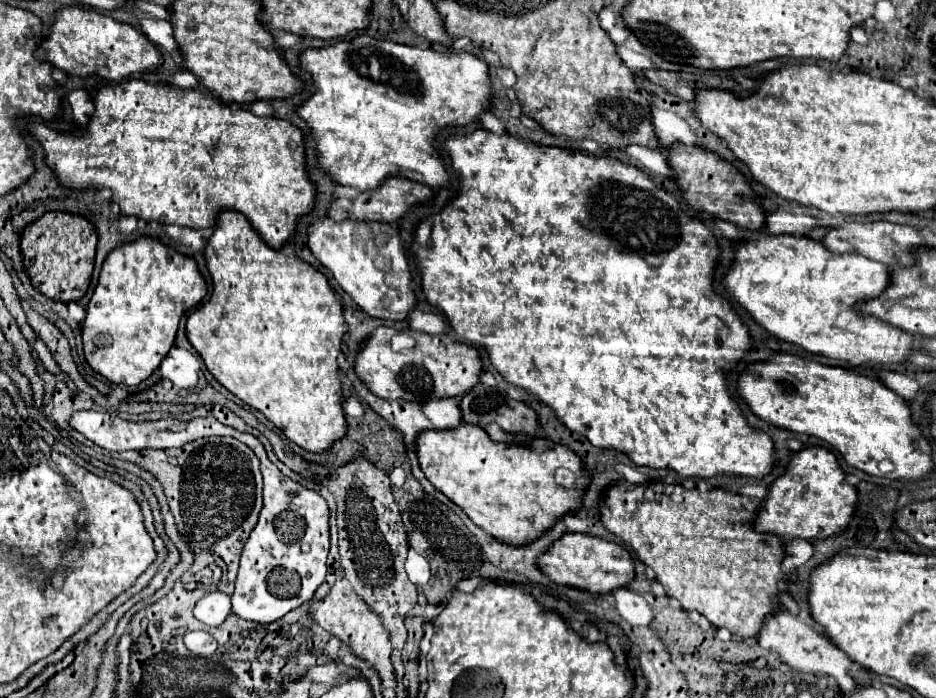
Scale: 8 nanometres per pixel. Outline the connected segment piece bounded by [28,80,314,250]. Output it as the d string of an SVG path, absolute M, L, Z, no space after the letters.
M124 80L124 82L112 82L112 84L98 84L98 88L92 94L92 102L94 102L94 112L82 132L82 136L72 136L72 134L64 134L64 132L56 132L52 128L48 128L46 124L40 122L30 122L28 124L28 132L32 134L34 140L40 142L40 146L44 148L44 160L46 166L56 174L60 186L66 186L70 190L102 190L108 188L112 192L112 202L116 202L120 206L120 212L126 216L136 216L140 220L164 220L164 224L178 224L178 226L188 226L188 228L210 228L214 222L214 214L220 210L236 210L240 214L244 214L252 228L260 234L260 238L272 246L272 248L280 248L296 230L296 218L300 214L310 212L312 204L314 204L314 186L310 184L306 170L304 170L304 142L302 142L302 132L286 122L286 120L276 120L272 116L254 116L244 108L232 108L216 98L212 98L212 94L208 94L206 90L184 90L178 86L170 86L170 84L150 84L144 80Z

